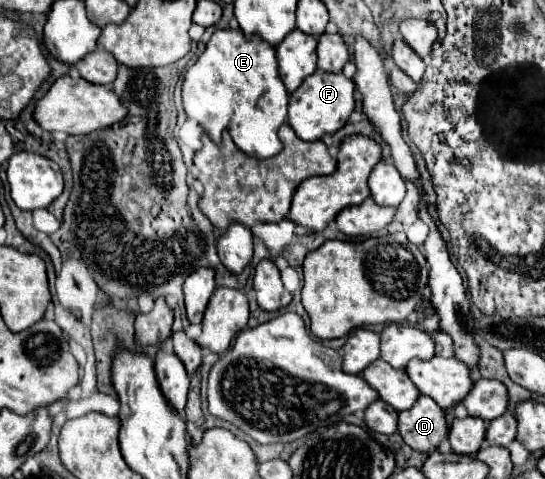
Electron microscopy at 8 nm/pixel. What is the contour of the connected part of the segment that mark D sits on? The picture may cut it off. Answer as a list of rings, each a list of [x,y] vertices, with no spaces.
[[[422,395],[412,409],[398,413],[398,433],[416,451],[430,453],[448,439],[448,419],[434,399]]]

